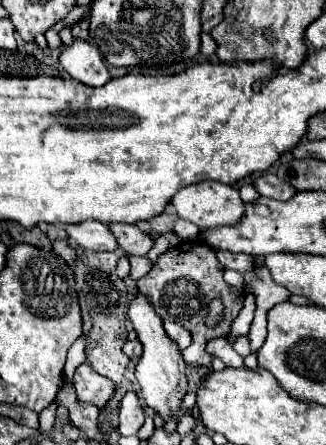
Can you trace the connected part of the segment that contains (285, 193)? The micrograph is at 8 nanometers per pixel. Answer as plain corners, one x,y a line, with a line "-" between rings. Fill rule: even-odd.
263,174
255,180
255,188
261,196
273,198
273,200
291,200
297,190
289,182
281,182
275,174

